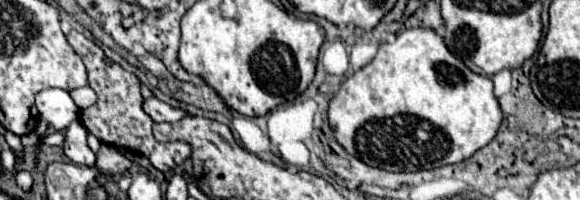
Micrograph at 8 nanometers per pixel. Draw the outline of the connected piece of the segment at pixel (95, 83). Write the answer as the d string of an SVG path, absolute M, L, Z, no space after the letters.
M70 30L66 34L68 44L76 50L76 54L82 58L86 70L88 70L88 84L98 94L98 100L94 106L82 110L80 120L86 126L90 134L94 134L102 144L116 146L122 150L130 150L136 154L146 156L154 168L160 172L172 172L174 168L182 166L184 160L190 156L192 148L188 142L156 142L152 136L152 118L144 114L142 110L142 94L140 94L140 80L124 70L120 64L106 64L106 56L100 46L94 44L94 40L86 38L78 30Z

